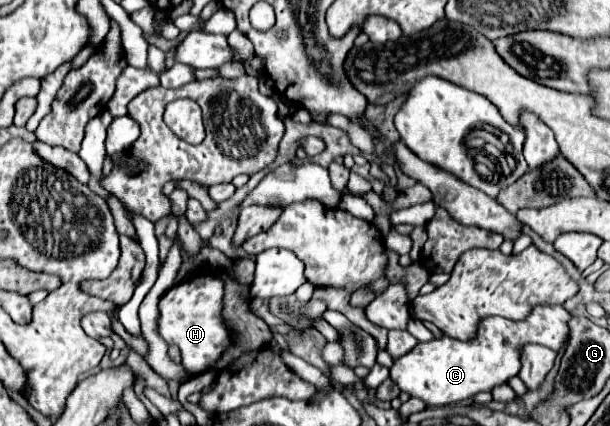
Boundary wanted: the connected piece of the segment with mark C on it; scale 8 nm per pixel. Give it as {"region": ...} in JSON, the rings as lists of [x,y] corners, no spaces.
{"region":[[[539,304],[521,322],[487,316],[477,326],[477,338],[453,340],[443,336],[439,340],[417,344],[409,354],[405,354],[405,358],[395,360],[391,376],[401,392],[423,400],[427,406],[453,406],[479,392],[491,392],[517,376],[525,344],[541,344],[559,352],[571,334],[567,324],[569,318],[569,312],[561,304]]]}

